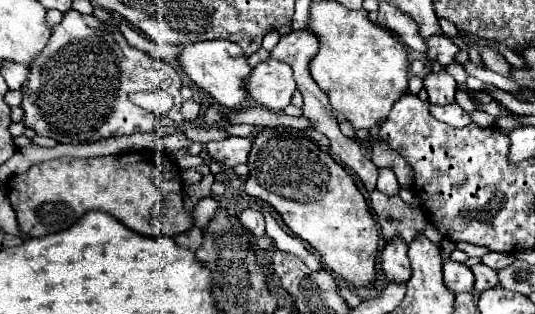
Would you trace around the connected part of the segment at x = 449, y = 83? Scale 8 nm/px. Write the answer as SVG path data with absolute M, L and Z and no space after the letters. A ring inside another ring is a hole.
M430 72L424 76L424 90L428 92L430 104L452 104L458 84L448 72Z

